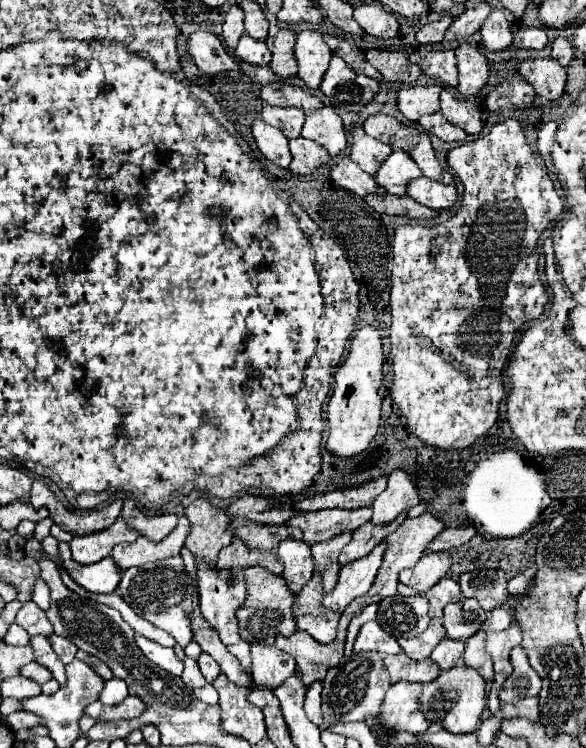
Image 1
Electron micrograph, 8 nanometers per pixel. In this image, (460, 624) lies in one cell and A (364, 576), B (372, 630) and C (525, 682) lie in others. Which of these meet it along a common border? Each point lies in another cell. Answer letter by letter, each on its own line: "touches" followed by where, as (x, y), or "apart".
A: apart
B: apart
C: apart

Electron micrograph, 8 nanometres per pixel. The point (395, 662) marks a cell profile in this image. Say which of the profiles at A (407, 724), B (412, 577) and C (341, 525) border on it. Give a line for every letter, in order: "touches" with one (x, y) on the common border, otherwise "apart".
A: touches (407, 680)
B: apart
C: apart

